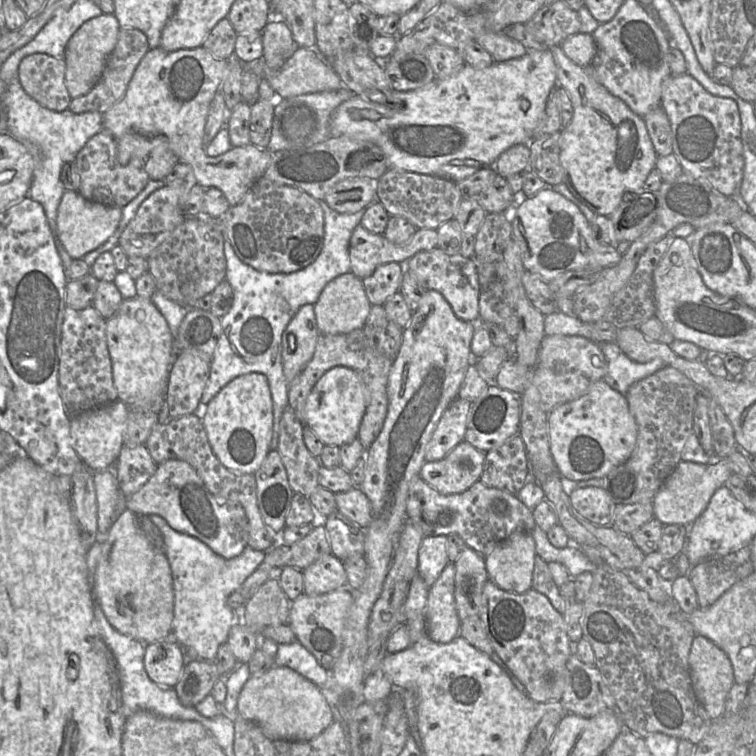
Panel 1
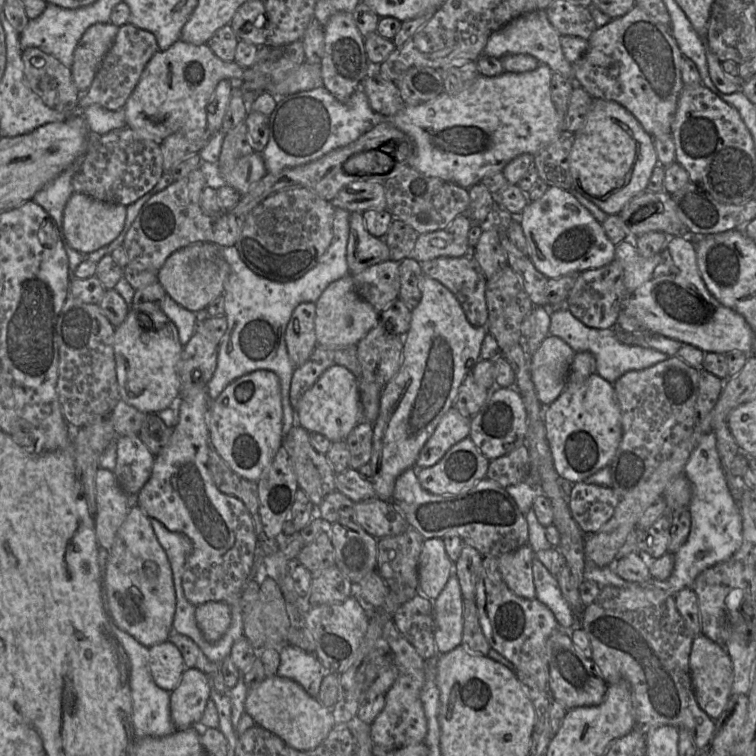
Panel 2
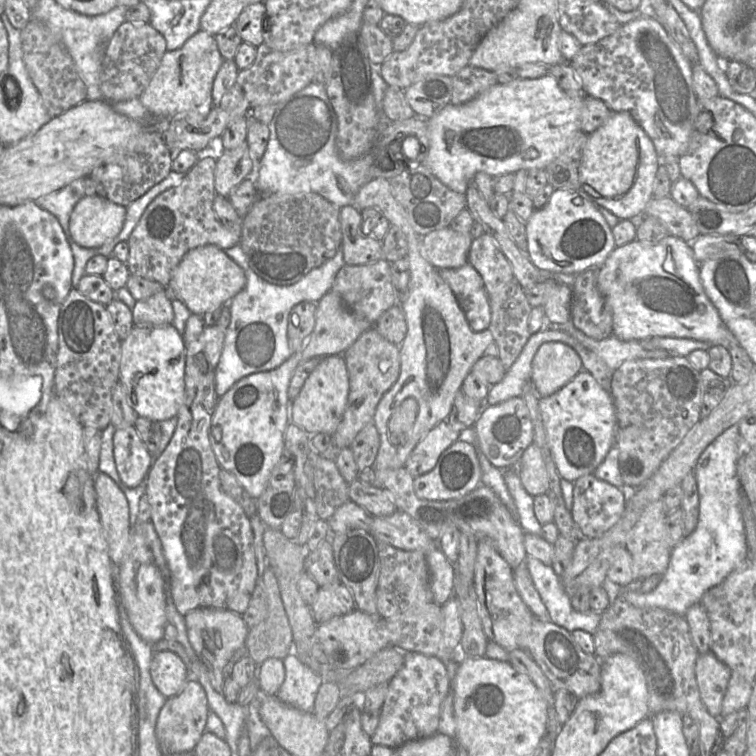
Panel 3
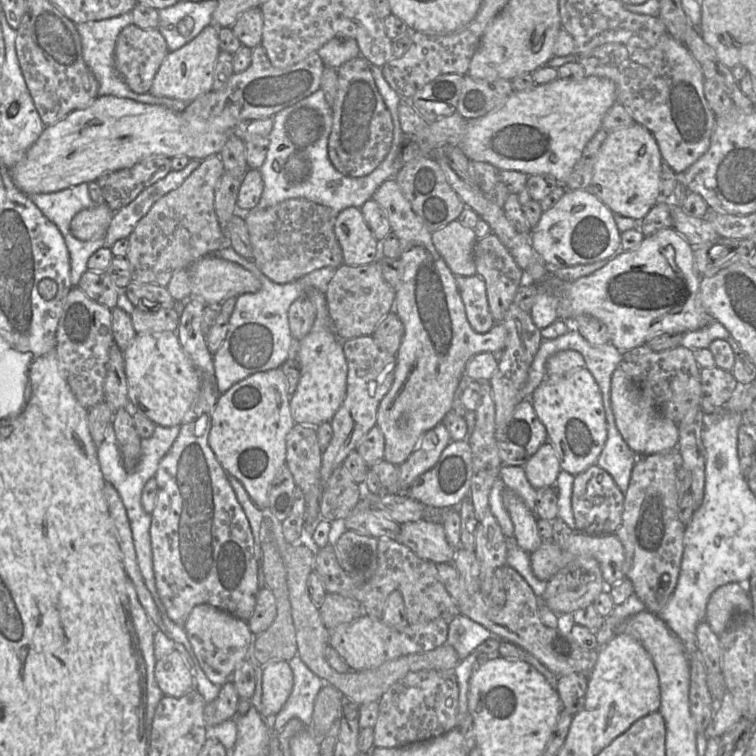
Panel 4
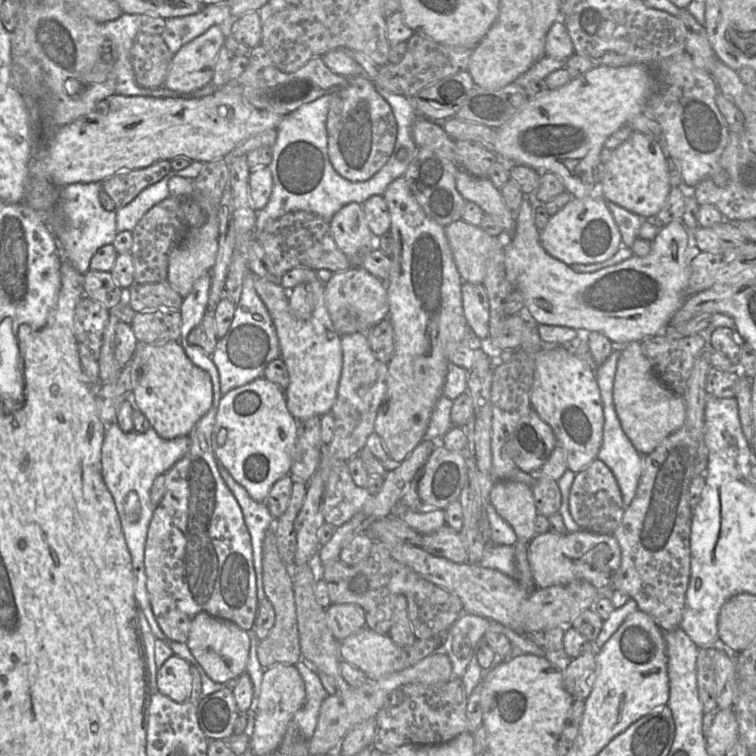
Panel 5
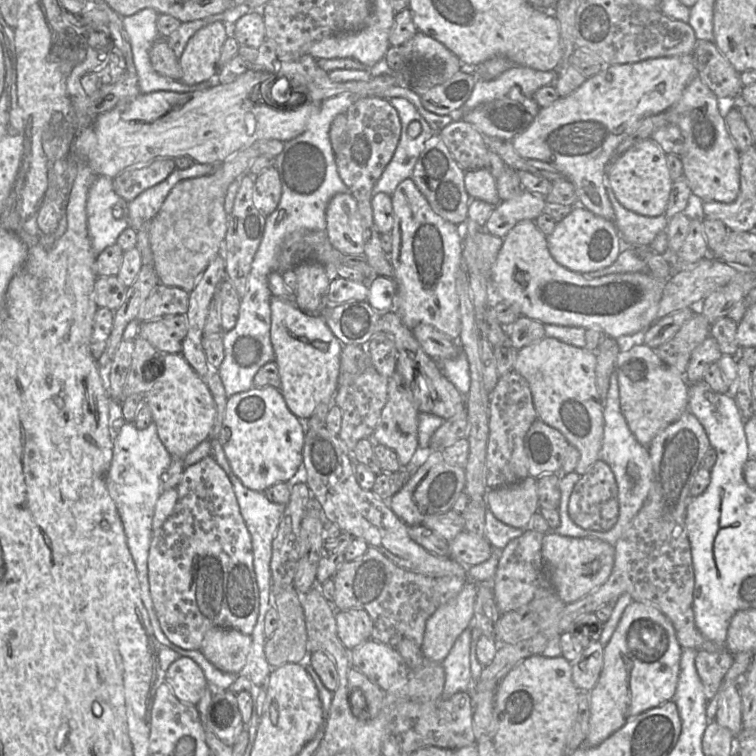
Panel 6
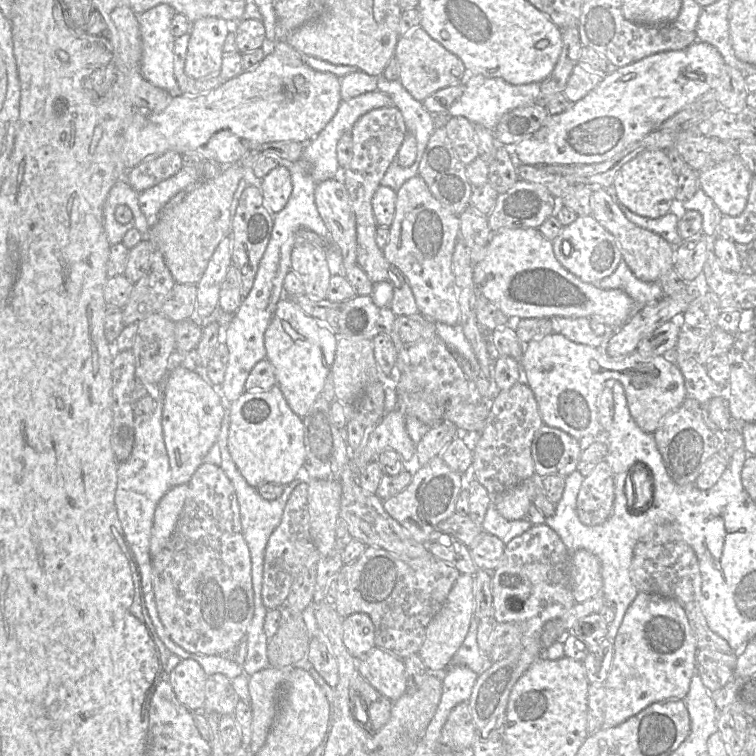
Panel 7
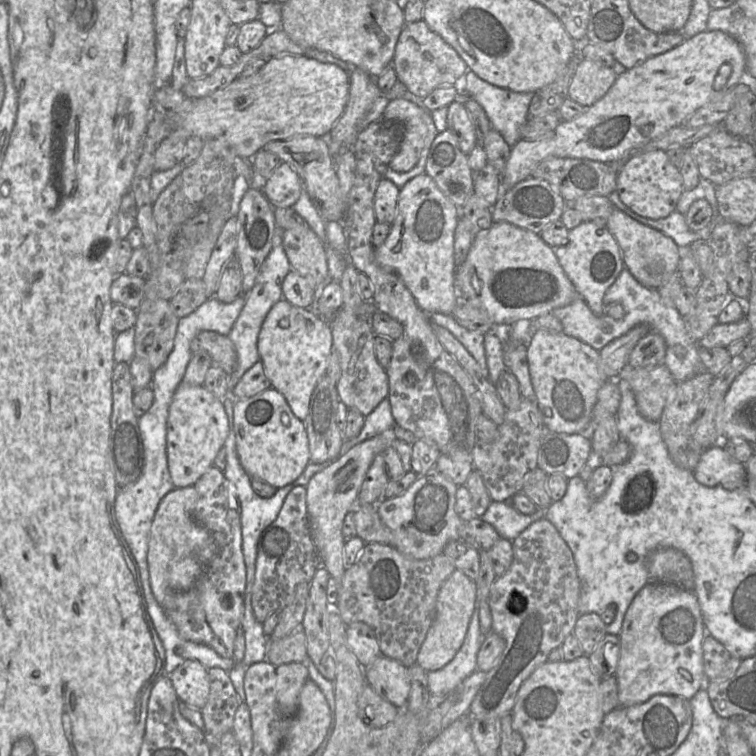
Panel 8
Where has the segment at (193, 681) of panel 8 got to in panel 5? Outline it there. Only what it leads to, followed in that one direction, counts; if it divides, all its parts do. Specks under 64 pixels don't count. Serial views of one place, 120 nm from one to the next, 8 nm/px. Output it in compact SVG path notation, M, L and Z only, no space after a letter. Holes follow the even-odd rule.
M174 654L157 669L158 691L177 703L189 700L193 689L191 664Z

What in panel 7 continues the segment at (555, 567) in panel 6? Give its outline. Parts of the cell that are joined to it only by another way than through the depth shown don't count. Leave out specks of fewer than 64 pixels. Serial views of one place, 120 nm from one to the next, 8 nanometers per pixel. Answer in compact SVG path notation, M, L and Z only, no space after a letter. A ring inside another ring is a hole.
M579 549L570 553L571 589L576 603L583 603L602 593L600 560L591 552Z

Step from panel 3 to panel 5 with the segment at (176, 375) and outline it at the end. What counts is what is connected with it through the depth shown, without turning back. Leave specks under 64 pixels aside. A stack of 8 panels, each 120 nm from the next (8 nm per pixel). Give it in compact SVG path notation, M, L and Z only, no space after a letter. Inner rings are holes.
M169 341L164 345L137 343L130 371L136 408L165 440L189 436L212 406L211 376L191 362L179 341Z

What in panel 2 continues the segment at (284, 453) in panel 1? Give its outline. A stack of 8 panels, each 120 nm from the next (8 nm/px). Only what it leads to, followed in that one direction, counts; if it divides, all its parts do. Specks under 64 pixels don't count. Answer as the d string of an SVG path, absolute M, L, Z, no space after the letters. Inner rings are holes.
M295 424L283 438L298 486L318 507L324 497L335 491L335 476L326 455L318 453L310 443L309 432Z

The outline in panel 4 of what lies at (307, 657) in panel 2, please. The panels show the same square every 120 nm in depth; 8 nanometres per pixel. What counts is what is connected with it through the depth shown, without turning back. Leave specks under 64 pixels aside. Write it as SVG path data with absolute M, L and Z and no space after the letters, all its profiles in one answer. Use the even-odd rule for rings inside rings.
M298 655L289 660L288 664L293 672L294 684L286 703L275 716L273 731L277 734L291 719L298 719L309 727L315 698L319 690L329 684L314 674Z

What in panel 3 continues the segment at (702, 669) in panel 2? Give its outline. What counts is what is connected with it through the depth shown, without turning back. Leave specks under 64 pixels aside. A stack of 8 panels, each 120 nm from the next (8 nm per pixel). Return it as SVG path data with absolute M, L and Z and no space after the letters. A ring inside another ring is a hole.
M712 652L699 654L695 666L696 680L703 704L713 717L721 718L722 701L731 670Z

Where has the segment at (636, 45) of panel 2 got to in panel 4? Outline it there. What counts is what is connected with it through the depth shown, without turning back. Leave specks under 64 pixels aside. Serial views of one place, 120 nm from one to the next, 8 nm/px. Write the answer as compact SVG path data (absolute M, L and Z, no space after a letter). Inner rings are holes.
M668 32L649 49L635 48L620 43L608 43L591 52L578 55L577 60L586 76L598 76L612 80L616 85L616 102L623 105L635 123L646 127L654 136L662 156L676 174L683 174L710 147L716 124L716 115L704 94L705 77L697 61L681 43Z

